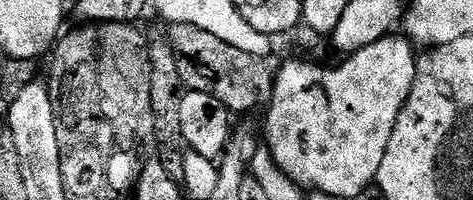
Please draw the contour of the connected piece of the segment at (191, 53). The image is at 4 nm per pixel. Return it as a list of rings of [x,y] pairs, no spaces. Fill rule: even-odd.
[[[170,24],[168,43],[187,65],[194,67],[194,72],[187,71],[184,84],[187,89],[196,92],[210,92],[231,113],[254,112],[265,109],[274,93],[275,73],[270,72],[267,61],[261,56],[244,54],[244,50],[236,50],[236,46],[228,46],[216,38],[216,34],[208,34],[208,30],[200,30],[200,26],[191,24]]]

